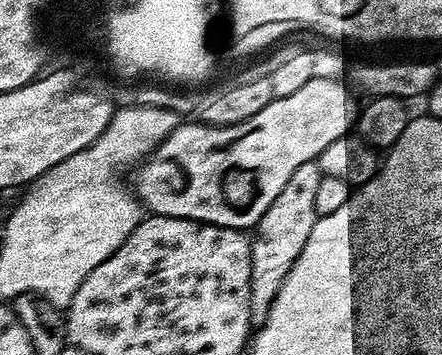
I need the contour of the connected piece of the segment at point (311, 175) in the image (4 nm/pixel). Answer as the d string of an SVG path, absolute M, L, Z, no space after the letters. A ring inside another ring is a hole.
M318 162L301 163L255 225L251 235L250 323L252 328L262 326L268 317L269 307L276 298L285 275L289 273L297 256L304 250L305 242L315 226L318 213L314 206L314 197L321 177Z

